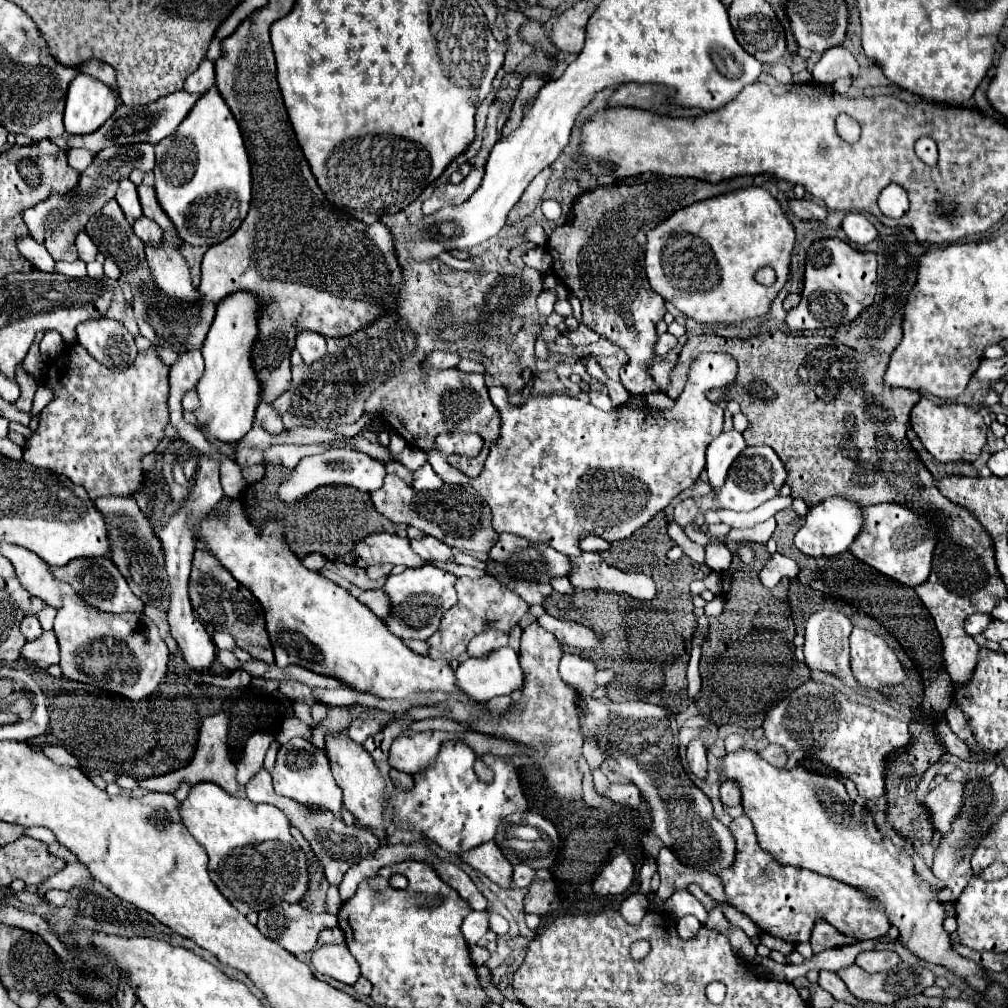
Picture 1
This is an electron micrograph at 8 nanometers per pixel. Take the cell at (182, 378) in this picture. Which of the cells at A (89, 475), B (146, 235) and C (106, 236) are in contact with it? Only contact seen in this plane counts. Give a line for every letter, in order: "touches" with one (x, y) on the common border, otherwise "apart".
A: touches (168, 394)
B: apart
C: touches (190, 350)

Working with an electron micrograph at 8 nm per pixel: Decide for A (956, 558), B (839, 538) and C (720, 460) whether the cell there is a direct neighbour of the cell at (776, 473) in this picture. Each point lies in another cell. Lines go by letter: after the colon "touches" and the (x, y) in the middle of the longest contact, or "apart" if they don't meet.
A: touches (774, 452)
B: apart
C: touches (730, 467)

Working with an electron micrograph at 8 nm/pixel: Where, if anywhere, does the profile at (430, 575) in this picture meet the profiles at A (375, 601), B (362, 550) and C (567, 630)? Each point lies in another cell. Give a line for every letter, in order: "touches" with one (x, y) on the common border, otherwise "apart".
A: touches (390, 602)
B: touches (416, 566)
C: apart

